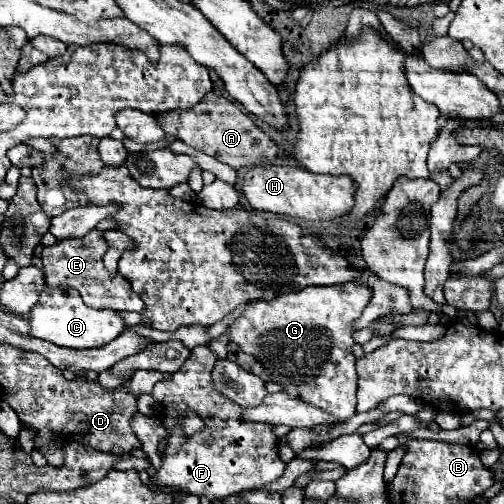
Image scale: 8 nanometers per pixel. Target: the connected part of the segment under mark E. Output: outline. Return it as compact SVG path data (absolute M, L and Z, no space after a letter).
M93 230L91 234L83 238L65 238L59 240L57 244L43 248L41 260L43 260L43 272L45 272L45 282L49 286L71 286L79 290L83 302L91 308L109 308L109 310L133 310L141 312L143 310L143 300L131 292L131 286L123 276L109 274L103 268L103 254L107 250L107 242L103 240L103 234Z

